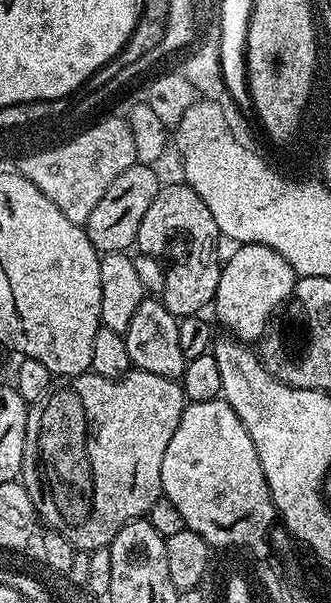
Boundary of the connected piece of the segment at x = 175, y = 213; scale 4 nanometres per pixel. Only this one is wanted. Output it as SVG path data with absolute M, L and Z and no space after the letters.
M177 181L169 185L161 186L160 192L150 201L150 209L146 209L146 217L142 217L142 225L138 225L138 237L135 246L139 254L149 255L159 259L164 264L166 273L166 285L162 301L166 309L177 317L185 315L199 315L205 309L204 306L211 304L216 297L218 281L220 280L220 268L222 266L222 254L216 246L222 243L222 236L218 225L214 225L214 217L210 209L206 209L206 201L194 193L187 183Z

